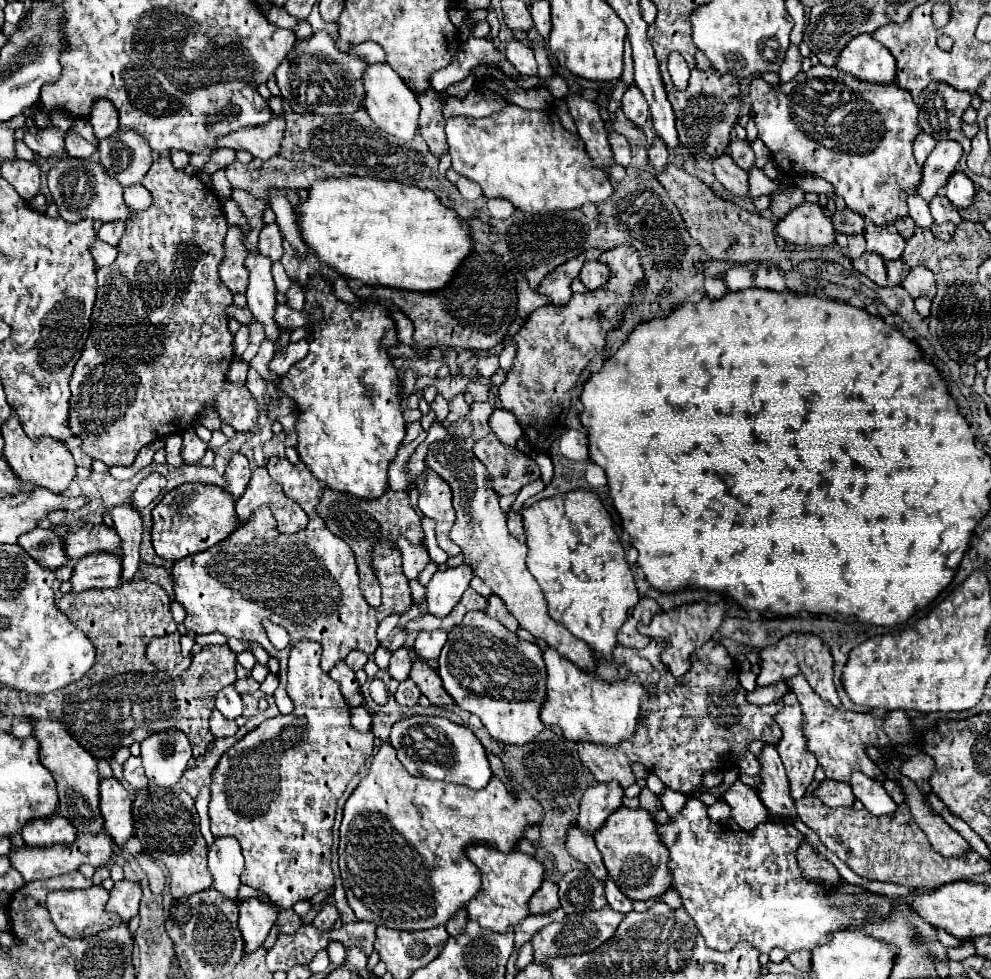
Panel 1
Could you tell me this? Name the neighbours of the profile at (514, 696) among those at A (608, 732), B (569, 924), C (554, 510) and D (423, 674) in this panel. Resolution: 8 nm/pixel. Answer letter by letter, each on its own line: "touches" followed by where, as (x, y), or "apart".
A: touches (545, 690)
B: apart
C: apart
D: touches (444, 688)

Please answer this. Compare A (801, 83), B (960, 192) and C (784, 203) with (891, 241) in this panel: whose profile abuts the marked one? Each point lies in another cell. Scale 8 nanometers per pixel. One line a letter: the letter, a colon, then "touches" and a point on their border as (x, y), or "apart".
A: touches (878, 225)
B: apart
C: apart

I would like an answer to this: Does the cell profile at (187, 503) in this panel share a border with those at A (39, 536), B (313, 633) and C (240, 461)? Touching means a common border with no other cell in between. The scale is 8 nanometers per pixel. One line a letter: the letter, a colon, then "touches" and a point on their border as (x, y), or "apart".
A: apart
B: touches (209, 547)
C: touches (230, 495)

